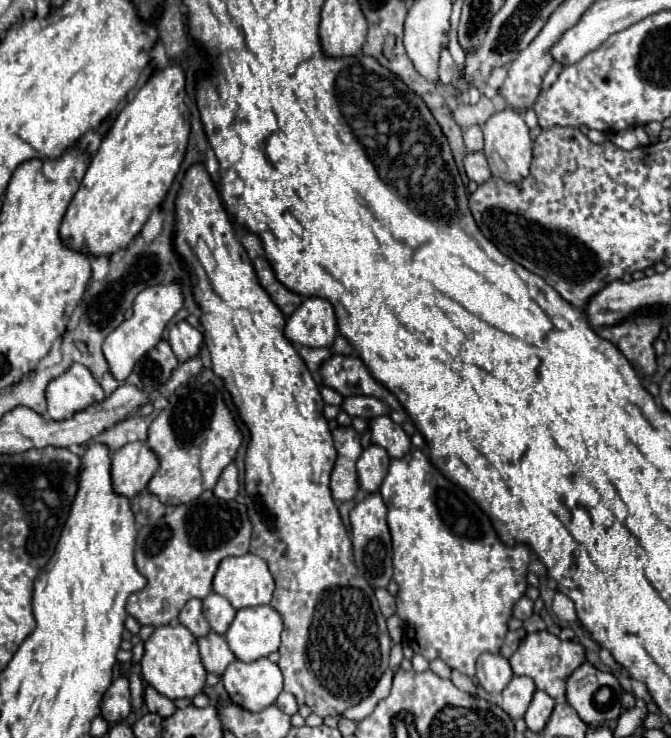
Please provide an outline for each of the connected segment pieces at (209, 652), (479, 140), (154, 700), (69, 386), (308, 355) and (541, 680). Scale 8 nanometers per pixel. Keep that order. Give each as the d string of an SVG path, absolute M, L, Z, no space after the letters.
M209 631L207 635L199 637L199 651L201 651L201 659L203 665L209 673L221 675L223 669L235 659L233 651L229 649L227 641L223 635L217 635L215 631Z
M473 125L473 127L465 129L463 131L463 139L465 139L465 147L467 147L469 153L483 149L483 135L481 135L481 127L479 125Z
M147 687L147 689L145 689L143 699L145 699L147 709L149 709L151 713L161 715L161 717L171 717L171 715L175 713L175 709L177 709L177 707L175 707L175 703L173 703L171 699L167 699L167 697L159 695L153 687Z
M73 363L63 375L55 377L47 385L47 411L55 421L67 419L103 399L105 393L101 385L91 371L79 363Z
M301 347L299 355L307 363L309 371L319 371L319 367L331 357L331 349L307 349L307 347Z
M537 631L537 633L529 633L519 649L513 653L513 657L509 659L515 675L527 675L535 681L537 689L545 691L549 697L559 699L565 697L565 681L567 677L585 663L585 649L581 643L577 641L561 641L559 637L551 635L549 631Z

